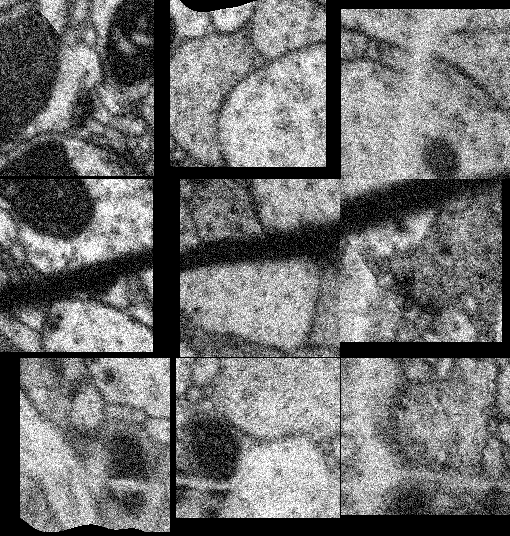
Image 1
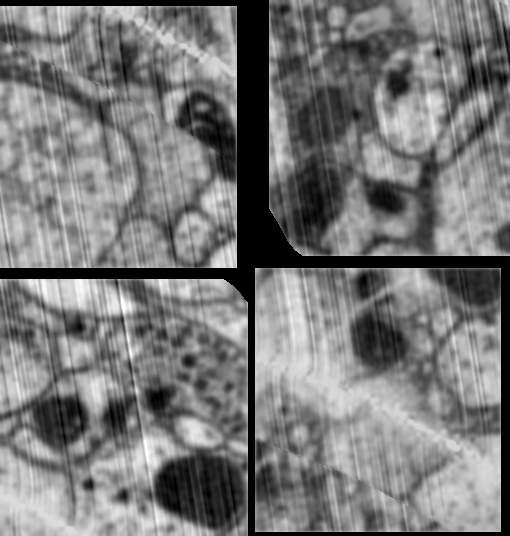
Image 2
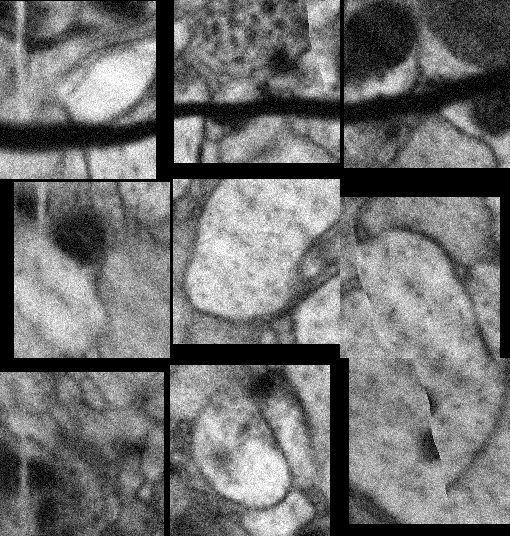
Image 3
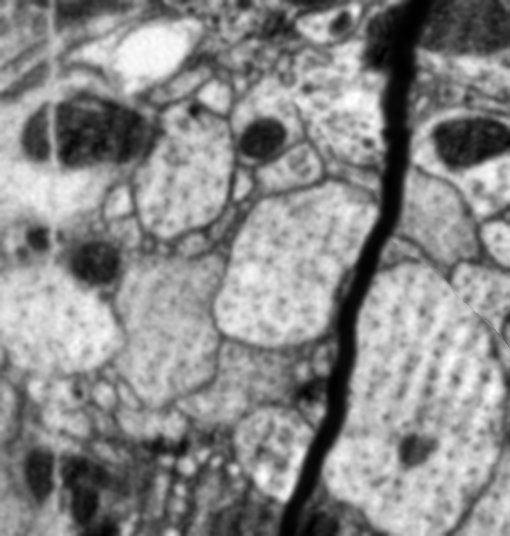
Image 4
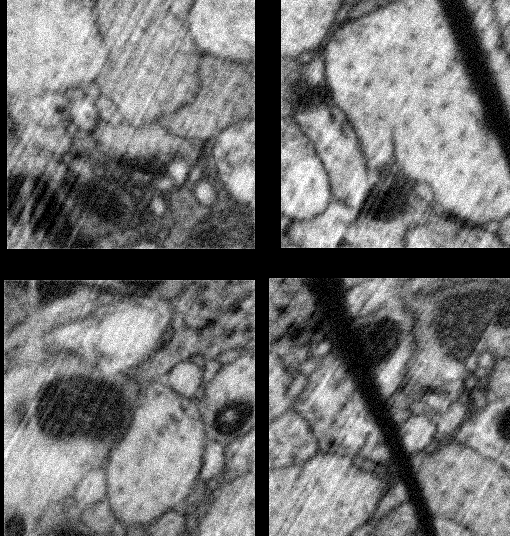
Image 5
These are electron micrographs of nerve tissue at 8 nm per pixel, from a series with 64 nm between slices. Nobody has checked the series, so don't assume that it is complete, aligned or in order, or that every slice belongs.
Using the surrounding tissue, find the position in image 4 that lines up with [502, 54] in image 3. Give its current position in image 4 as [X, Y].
[454, 36]

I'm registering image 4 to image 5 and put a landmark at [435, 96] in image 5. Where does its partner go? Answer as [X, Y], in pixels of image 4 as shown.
[359, 423]

